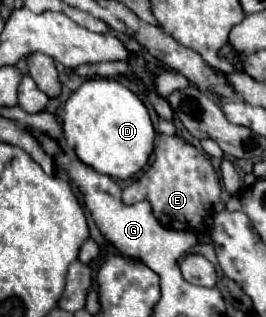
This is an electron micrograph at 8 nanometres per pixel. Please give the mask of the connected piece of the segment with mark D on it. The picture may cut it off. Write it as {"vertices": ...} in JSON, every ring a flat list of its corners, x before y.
{"vertices":[[112,78,86,80,64,106,66,148,100,174,126,180,142,170,154,148,156,132,144,102]]}

